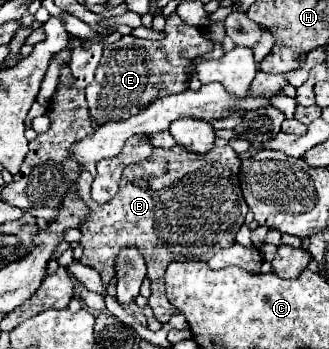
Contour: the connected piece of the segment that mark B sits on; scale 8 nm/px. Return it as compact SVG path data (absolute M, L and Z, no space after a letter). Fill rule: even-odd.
M175 146L171 150L167 148L155 148L149 160L131 164L123 170L121 178L121 188L117 196L113 196L105 204L97 204L91 198L91 185L93 176L83 171L76 182L76 188L80 198L89 208L89 216L81 222L81 240L79 244L83 246L83 256L81 264L95 268L101 274L103 286L109 286L111 278L115 277L115 258L123 248L137 248L143 254L147 254L147 270L149 270L149 280L151 280L151 296L149 296L149 306L155 312L155 318L159 322L169 322L173 306L167 300L165 294L165 268L173 260L205 260L211 258L219 248L231 246L235 242L237 230L245 222L247 214L247 204L239 188L239 158L237 152L231 146L223 148L211 148L205 154L191 154L181 146Z

